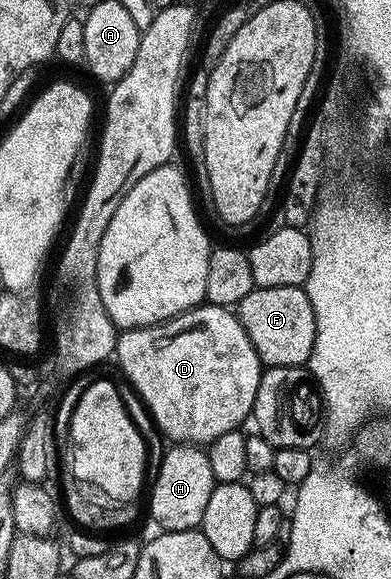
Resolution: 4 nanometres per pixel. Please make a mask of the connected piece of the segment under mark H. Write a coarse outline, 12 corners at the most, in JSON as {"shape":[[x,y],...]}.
{"shape":[[175,444],[150,483],[160,531],[202,527],[217,485],[206,449]]}

